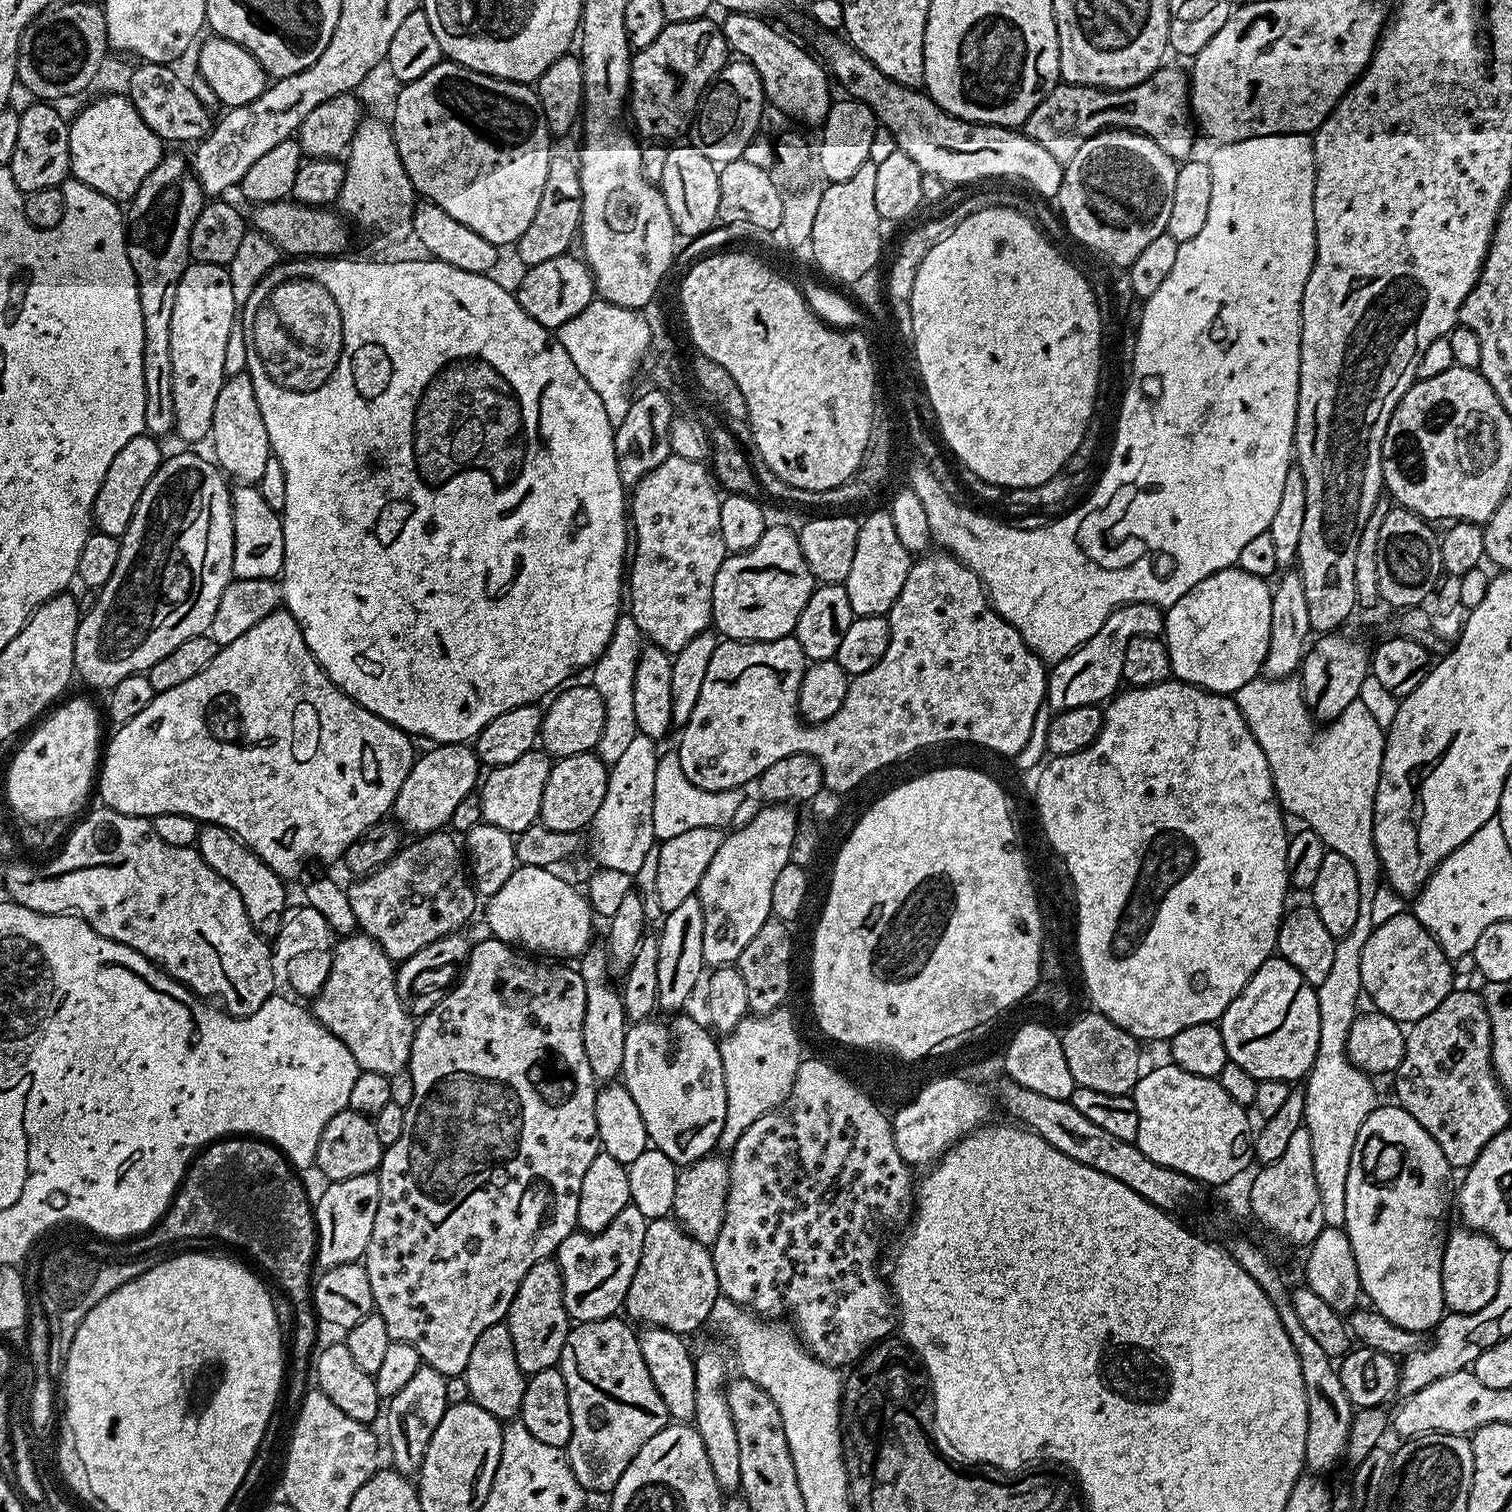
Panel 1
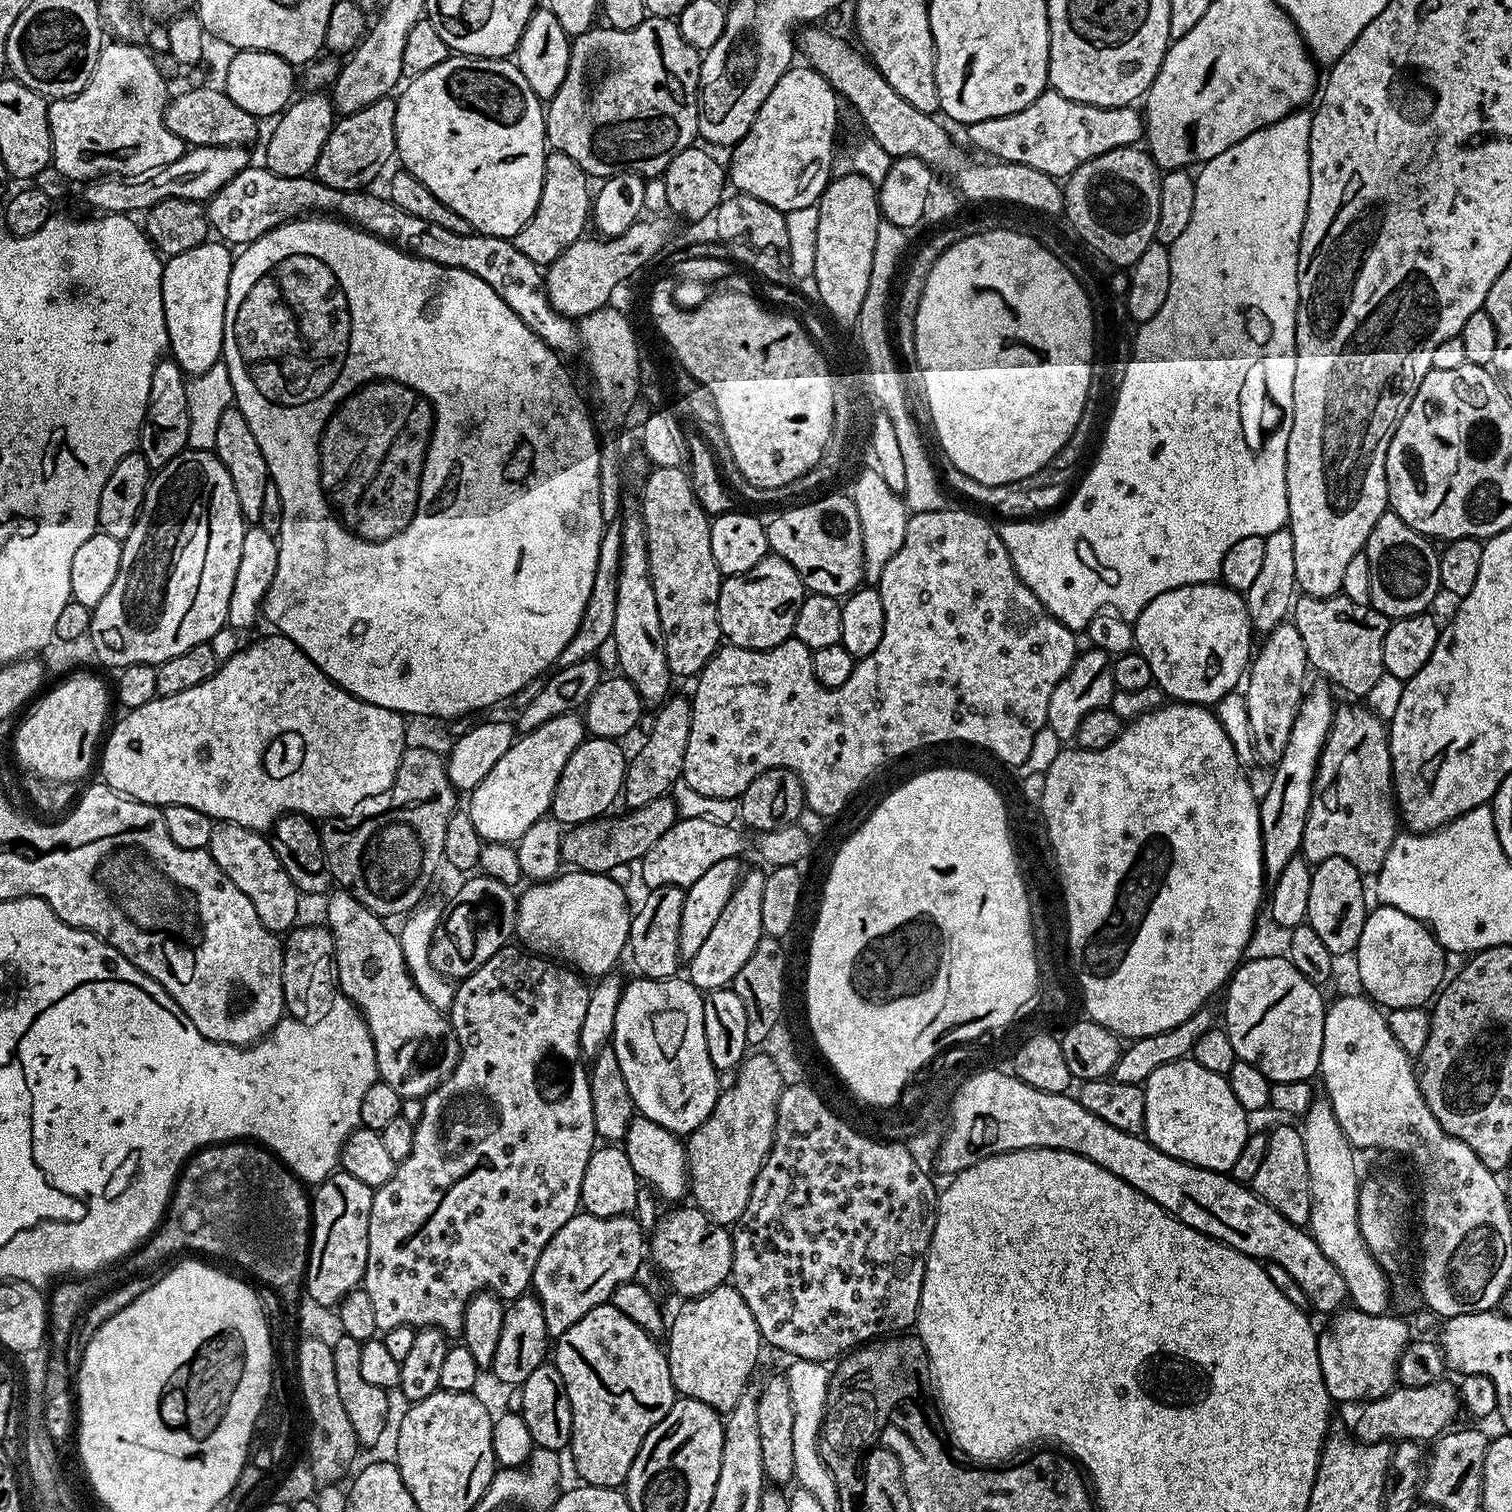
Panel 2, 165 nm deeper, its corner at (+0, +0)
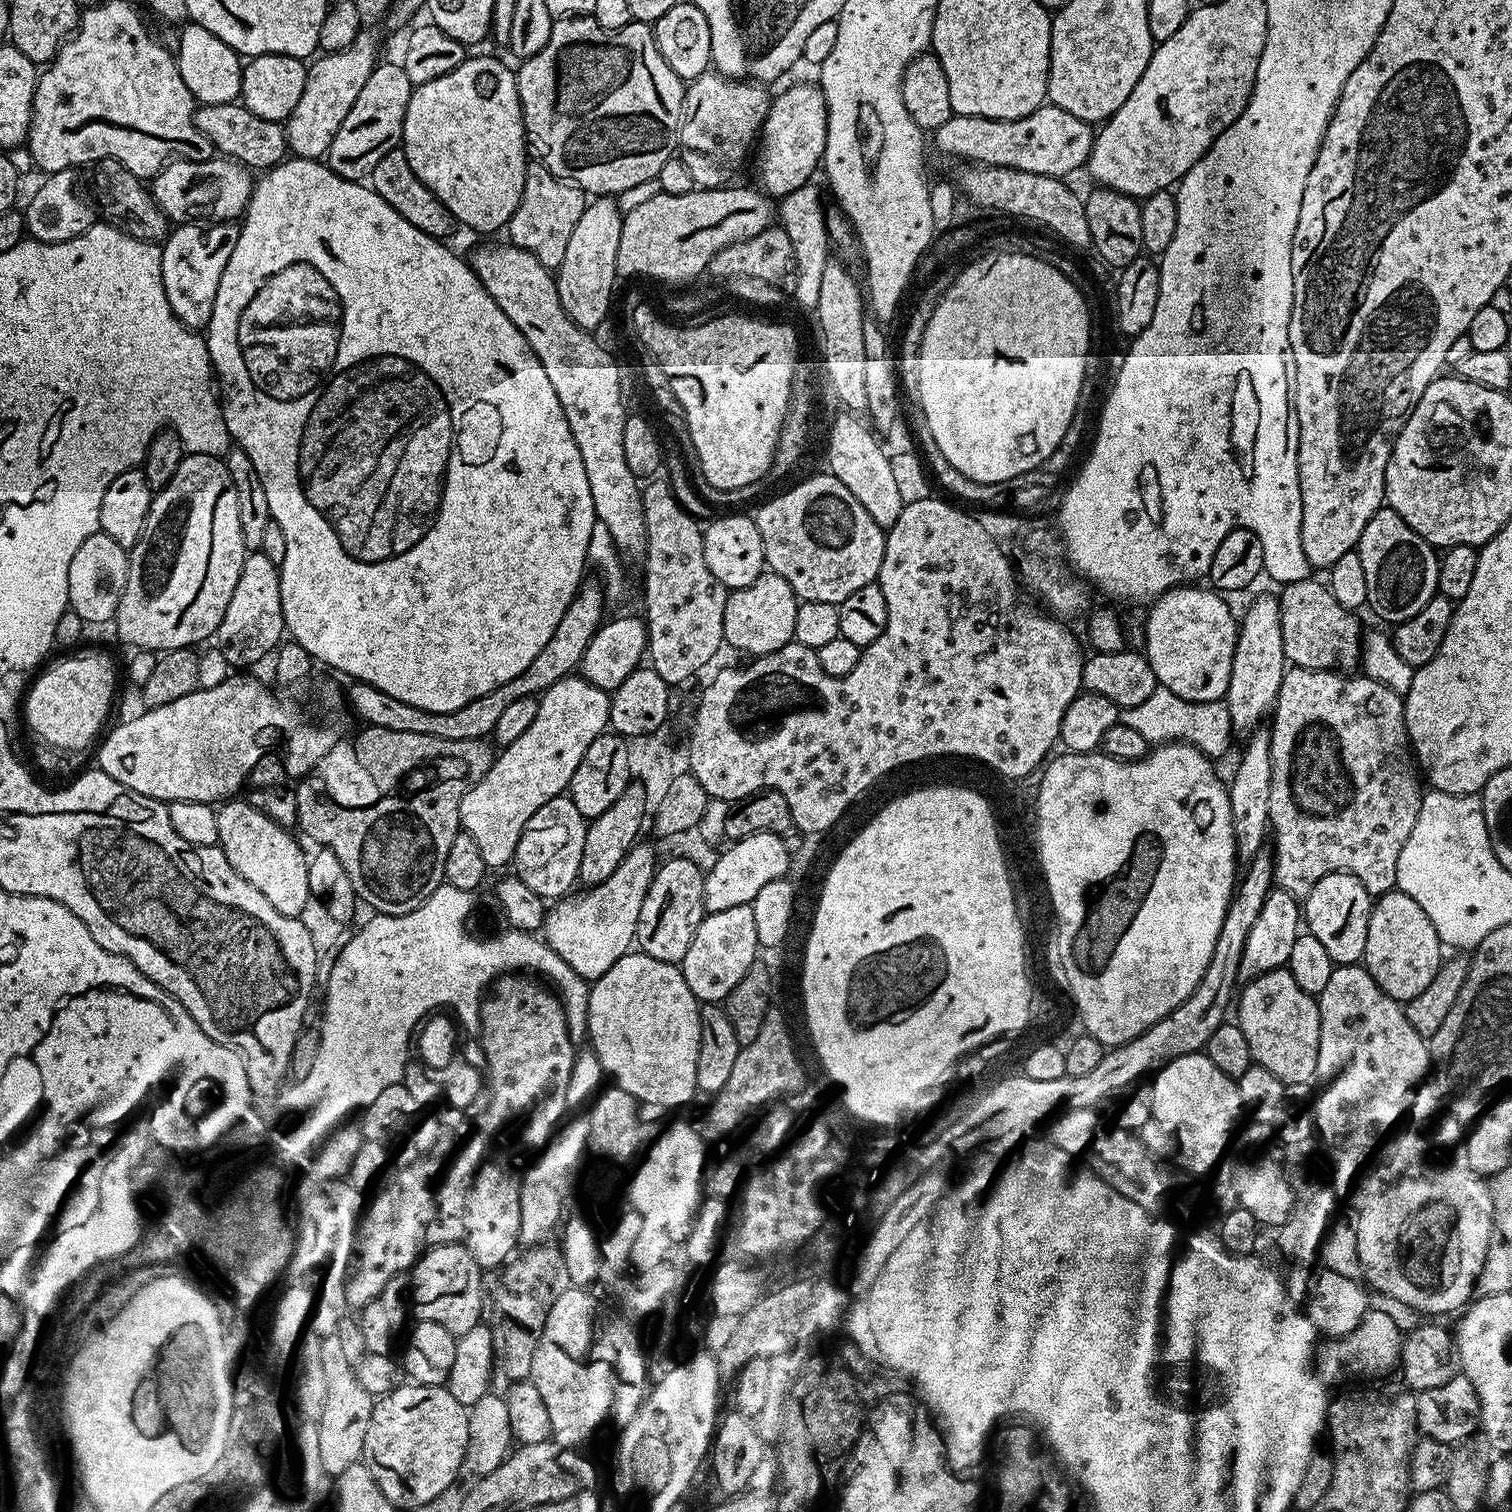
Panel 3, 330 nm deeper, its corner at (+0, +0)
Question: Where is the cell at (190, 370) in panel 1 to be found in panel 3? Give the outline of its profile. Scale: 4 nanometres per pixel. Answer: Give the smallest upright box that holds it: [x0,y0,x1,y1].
[160,222,240,330]

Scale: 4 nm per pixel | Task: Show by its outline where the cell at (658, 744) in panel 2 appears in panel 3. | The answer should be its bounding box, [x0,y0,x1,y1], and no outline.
[578,782,650,886]

